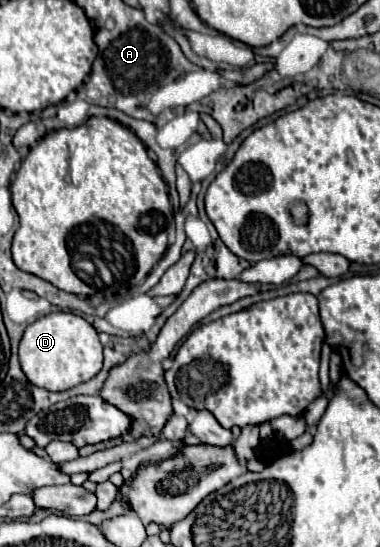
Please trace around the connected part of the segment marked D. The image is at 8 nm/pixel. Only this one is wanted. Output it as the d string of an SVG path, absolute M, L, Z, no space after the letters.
M51 313L31 323L19 343L19 361L27 379L47 391L67 391L95 377L103 367L103 345L97 331L73 313Z

